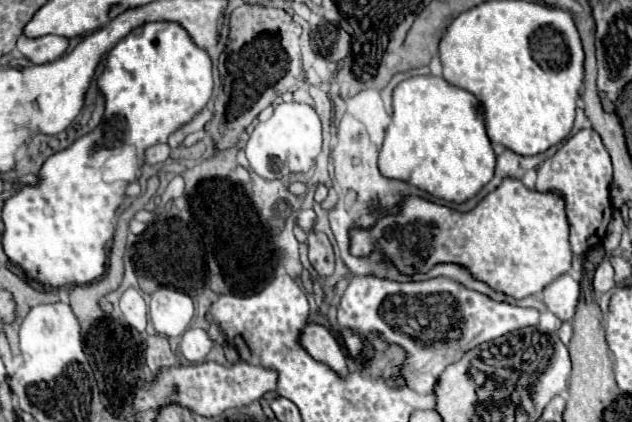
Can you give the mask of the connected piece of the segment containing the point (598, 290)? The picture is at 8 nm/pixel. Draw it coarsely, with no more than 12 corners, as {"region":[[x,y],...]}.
{"region":[[608,257],[596,267],[592,285],[596,294],[616,285]]}

